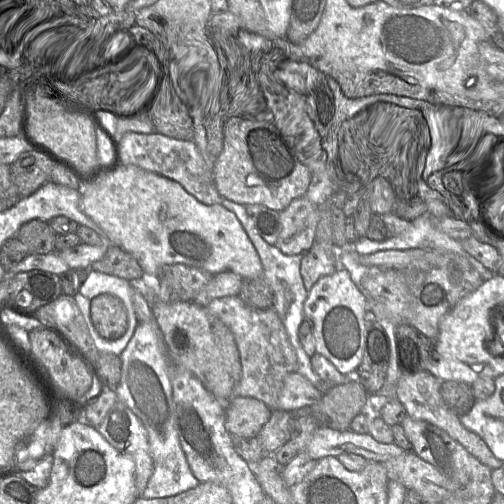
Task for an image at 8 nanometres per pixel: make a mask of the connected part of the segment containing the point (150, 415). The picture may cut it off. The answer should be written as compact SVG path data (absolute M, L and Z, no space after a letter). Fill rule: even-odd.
M155 318L138 323L134 335L120 355L121 380L115 390L123 402L142 422L148 433L153 474L141 495L144 499L167 498L186 492L200 484L193 475L183 452L176 428L173 390L168 377L168 350Z

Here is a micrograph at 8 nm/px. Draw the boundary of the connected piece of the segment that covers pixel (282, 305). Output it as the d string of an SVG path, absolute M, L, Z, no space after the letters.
M227 198L223 199L224 200L222 202L222 205L228 210L235 213L260 257L264 271L263 277L273 293L272 307L282 321L289 337L290 343L294 348L297 356L296 372L303 375L314 386L322 386L323 384L326 384L313 370L310 361L311 357L308 356L304 351L298 338L298 330L302 321L304 320L304 302L309 292L305 289L300 273L300 265L303 255L286 255L281 252L276 246L270 245L269 243L265 242L256 229L253 220L247 214L246 206L228 200Z

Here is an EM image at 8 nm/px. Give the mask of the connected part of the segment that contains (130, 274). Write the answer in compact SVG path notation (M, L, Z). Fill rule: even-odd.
M110 244L104 257L94 262L90 269L127 281L141 279L144 274L142 267L130 253L117 245Z

